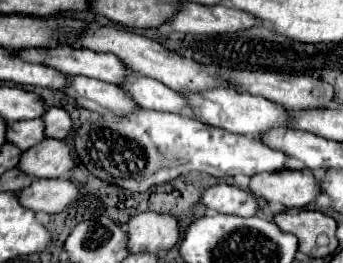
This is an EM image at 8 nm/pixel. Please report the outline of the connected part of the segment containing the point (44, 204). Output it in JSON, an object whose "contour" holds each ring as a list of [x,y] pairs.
{"contour":[[[65,178],[57,180],[33,180],[27,188],[17,192],[17,200],[21,206],[33,210],[33,212],[47,212],[57,214],[69,206],[77,198],[77,186]]]}

